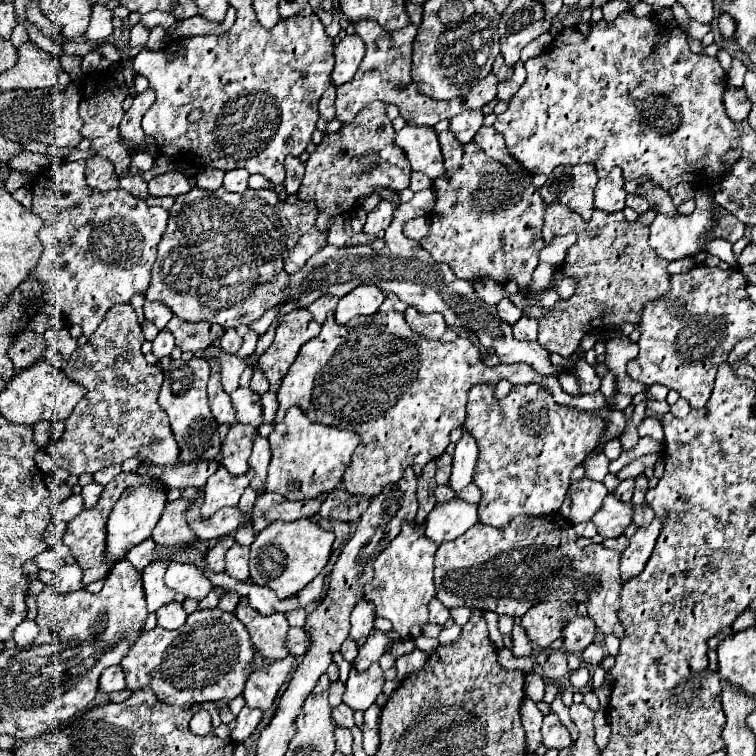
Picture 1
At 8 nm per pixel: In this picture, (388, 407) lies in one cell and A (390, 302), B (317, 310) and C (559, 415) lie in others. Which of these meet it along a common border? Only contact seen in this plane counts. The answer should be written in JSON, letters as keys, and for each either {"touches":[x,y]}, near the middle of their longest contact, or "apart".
{"A":{"touches":[391,310]},"B":{"touches":[326,317]},"C":{"touches":[554,398]}}

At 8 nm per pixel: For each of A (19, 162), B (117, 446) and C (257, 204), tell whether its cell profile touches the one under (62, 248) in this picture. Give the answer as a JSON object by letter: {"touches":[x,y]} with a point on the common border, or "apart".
{"A":{"touches":[43,169]},"B":{"touches":[105,315]},"C":{"touches":[157,252]}}

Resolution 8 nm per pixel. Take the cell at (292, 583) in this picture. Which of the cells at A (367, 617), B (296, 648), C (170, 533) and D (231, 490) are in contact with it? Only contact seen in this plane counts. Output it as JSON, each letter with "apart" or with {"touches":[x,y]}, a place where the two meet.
{"A":"apart","B":"apart","C":"apart","D":"apart"}

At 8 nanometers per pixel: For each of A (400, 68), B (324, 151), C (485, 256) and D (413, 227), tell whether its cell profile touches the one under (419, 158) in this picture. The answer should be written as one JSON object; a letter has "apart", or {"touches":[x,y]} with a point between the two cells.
{"A":{"touches":[420,125]},"B":{"touches":[402,151]},"C":{"touches":[442,157]},"D":"apart"}

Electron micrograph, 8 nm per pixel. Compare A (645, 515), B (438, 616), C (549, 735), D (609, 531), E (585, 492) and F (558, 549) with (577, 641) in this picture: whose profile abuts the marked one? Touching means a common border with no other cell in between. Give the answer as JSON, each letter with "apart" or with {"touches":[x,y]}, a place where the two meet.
{"A":"apart","B":"apart","C":"apart","D":"apart","E":"apart","F":{"touches":[594,623]}}

